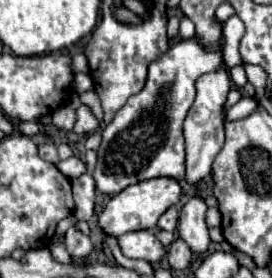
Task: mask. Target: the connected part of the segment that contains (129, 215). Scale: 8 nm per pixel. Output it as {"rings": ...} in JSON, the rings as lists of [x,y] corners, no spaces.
{"rings":[[[153,177],[153,179],[139,181],[127,189],[123,189],[115,197],[111,197],[111,201],[105,205],[103,213],[99,215],[99,225],[107,235],[113,235],[113,237],[119,237],[127,231],[137,231],[137,229],[155,229],[159,217],[171,205],[175,205],[181,199],[181,195],[183,195],[183,189],[181,189],[179,181],[173,177]]]}

